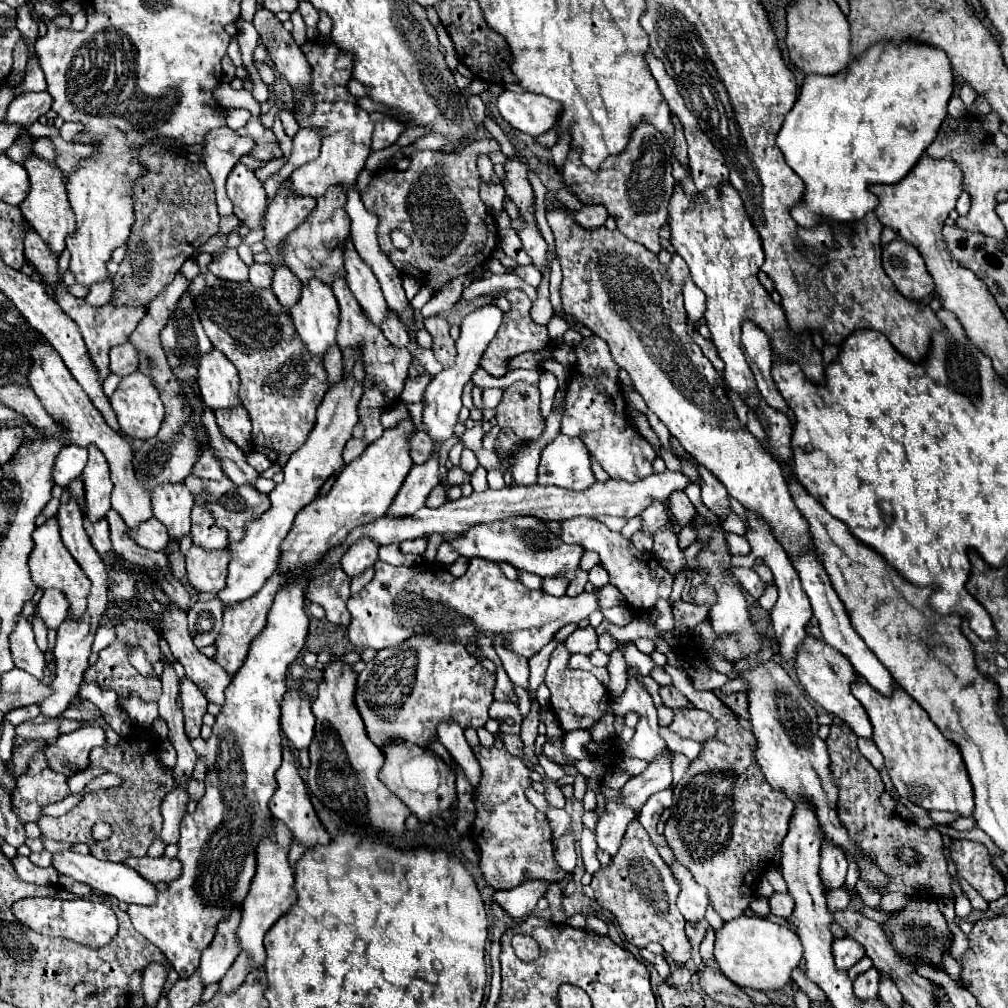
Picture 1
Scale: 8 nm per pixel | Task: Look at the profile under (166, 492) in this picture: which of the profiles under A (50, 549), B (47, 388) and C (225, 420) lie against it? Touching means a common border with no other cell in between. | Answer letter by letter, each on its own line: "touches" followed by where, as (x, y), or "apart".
A: apart
B: touches (151, 504)
C: apart

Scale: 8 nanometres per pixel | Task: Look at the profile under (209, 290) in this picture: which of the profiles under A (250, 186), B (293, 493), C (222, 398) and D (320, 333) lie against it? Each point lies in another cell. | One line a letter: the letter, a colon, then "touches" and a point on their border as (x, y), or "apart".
A: apart
B: touches (310, 430)
C: touches (236, 369)
D: touches (300, 339)

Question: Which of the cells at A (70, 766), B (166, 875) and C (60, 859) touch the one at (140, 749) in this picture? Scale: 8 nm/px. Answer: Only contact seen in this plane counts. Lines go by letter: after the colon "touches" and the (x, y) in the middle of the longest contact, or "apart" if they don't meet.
A: touches (93, 748)
B: touches (133, 856)
C: touches (104, 860)

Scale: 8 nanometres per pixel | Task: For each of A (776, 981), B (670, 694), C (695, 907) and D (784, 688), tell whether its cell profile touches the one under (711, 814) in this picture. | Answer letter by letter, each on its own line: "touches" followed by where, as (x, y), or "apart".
A: touches (734, 918)
B: touches (681, 693)
C: touches (694, 878)
D: touches (763, 773)

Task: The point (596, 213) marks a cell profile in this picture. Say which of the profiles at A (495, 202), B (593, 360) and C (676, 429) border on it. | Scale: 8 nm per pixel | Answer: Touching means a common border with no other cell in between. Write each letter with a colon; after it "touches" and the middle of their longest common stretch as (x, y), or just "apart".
A: apart
B: apart
C: touches (584, 227)

